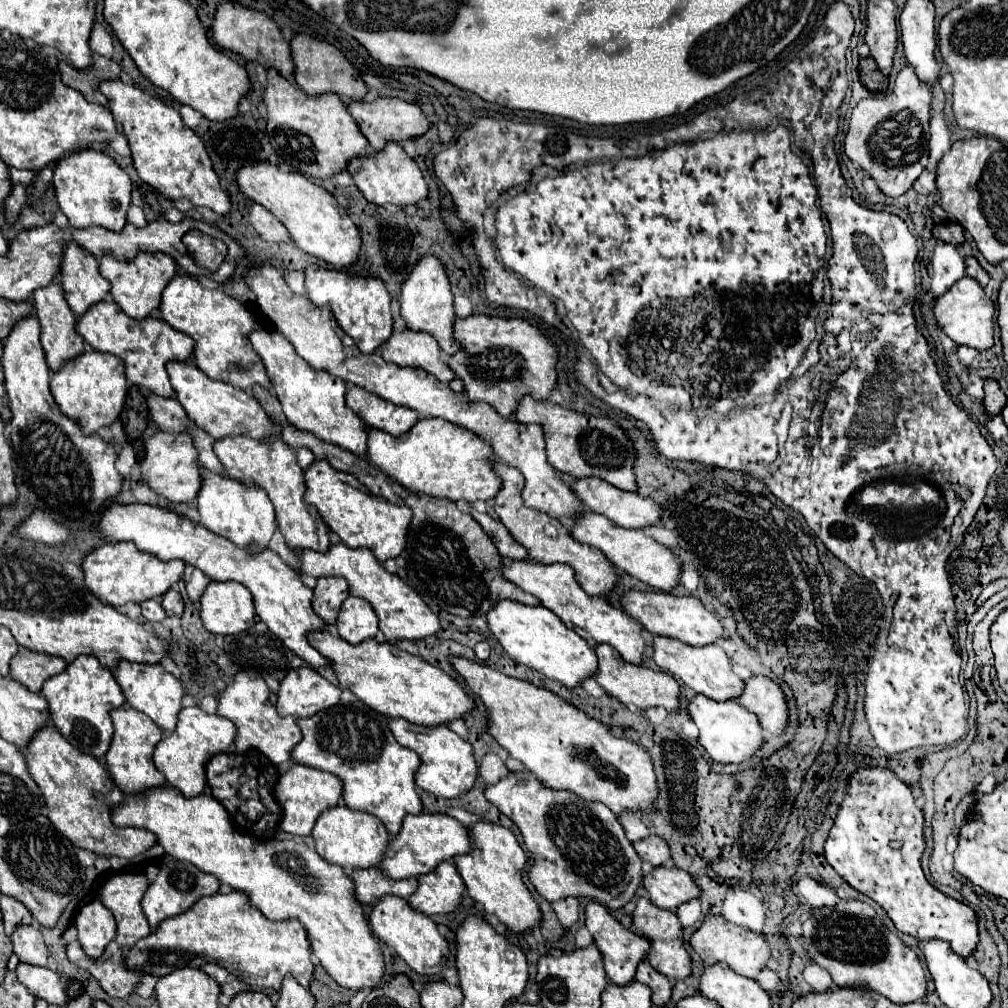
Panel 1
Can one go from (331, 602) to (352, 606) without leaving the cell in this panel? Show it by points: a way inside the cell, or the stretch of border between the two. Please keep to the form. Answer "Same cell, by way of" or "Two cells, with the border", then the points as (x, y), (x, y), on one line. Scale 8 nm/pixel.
Two cells, with the border (334, 628), (336, 626), (337, 617), (339, 611), (341, 610), (343, 601), (350, 594)

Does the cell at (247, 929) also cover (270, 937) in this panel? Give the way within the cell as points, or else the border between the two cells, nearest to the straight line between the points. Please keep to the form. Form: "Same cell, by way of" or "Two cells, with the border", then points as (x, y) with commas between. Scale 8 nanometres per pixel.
Same cell, by way of (258, 935)

